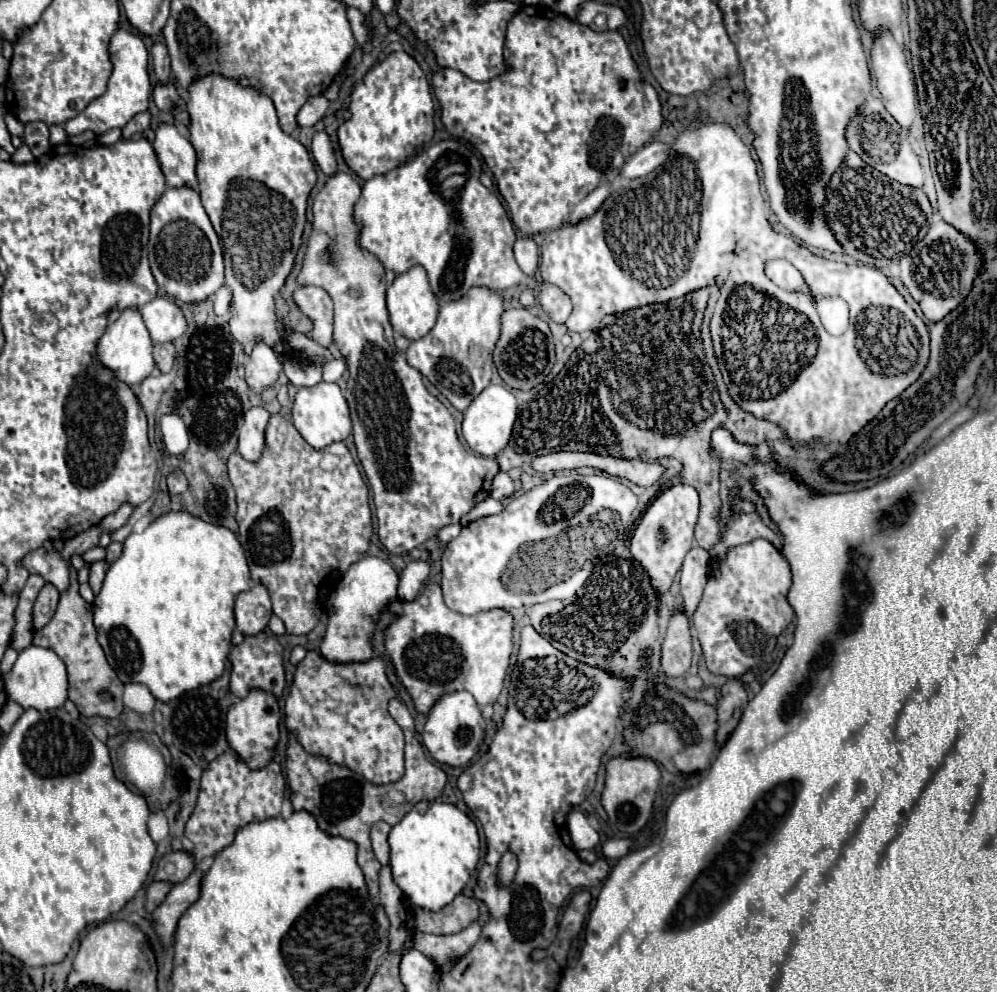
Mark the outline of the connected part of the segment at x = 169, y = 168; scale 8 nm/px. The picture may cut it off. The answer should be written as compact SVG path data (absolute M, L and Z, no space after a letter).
M161 125L155 129L153 147L157 151L163 175L169 187L197 189L195 165L197 155L189 139L185 139L175 125Z

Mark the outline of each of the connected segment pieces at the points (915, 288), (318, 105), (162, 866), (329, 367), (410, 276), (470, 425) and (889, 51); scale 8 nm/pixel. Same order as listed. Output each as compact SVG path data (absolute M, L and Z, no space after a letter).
M935 221L929 227L927 235L919 243L915 243L911 253L899 259L899 267L901 267L901 275L899 275L901 283L911 293L911 297L919 303L925 317L929 321L941 321L969 295L973 281L979 273L981 259L973 243L963 233L959 233L955 227L951 227L945 221Z
M315 95L315 97L307 99L307 103L301 107L301 111L299 111L299 115L297 115L297 123L299 123L301 127L315 125L317 121L323 119L327 107L329 107L329 101L327 101L323 95Z
M173 851L173 853L167 853L161 857L161 861L157 865L155 879L181 883L193 871L195 871L195 857L187 851Z
M335 359L323 367L323 381L337 381L345 375L345 371L347 371L345 359Z
M415 265L409 271L405 271L403 275L397 275L393 285L387 289L387 309L389 309L389 317L391 317L391 325L397 333L401 333L403 337L415 341L423 335L427 335L427 331L431 331L431 327L437 321L437 313L439 313L439 303L429 287L429 279L427 279L427 271L423 271L423 267Z
M489 385L471 401L467 411L463 413L463 437L475 453L493 457L499 451L503 451L505 445L509 443L515 417L517 417L517 401L513 393L501 385Z
M883 33L873 41L871 49L871 63L873 63L873 73L877 77L877 89L881 93L881 99L885 103L885 109L891 113L891 117L905 129L911 131L915 125L921 123L921 115L915 109L917 105L917 93L915 93L915 81L913 81L913 71L909 71L907 57L903 49L897 45L891 33Z

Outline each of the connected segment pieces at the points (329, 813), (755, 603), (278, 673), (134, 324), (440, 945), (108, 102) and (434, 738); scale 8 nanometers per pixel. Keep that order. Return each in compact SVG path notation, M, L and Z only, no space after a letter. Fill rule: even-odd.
M391 699L389 713L395 721L401 721L401 729L407 737L407 741L405 741L405 745L407 745L405 747L405 773L395 783L373 785L343 765L331 763L321 755L307 753L295 741L295 735L289 735L289 747L287 747L287 781L289 781L289 789L291 789L293 807L307 809L309 813L313 813L317 817L319 827L323 831L327 831L329 835L341 835L341 837L351 839L359 845L357 859L363 869L363 875L365 875L371 895L379 893L379 871L381 871L381 863L375 859L371 841L369 841L369 831L371 831L373 823L385 821L391 826L396 825L407 815L407 811L411 811L411 807L415 803L425 801L425 799L427 801L439 799L443 793L445 781L447 781L443 769L435 767L425 757L421 743L415 739L413 717L409 715L407 707L401 701Z
M755 539L747 545L733 547L727 553L727 563L725 561L719 565L713 563L703 599L699 603L699 609L693 613L693 627L701 641L705 663L711 673L723 675L723 677L739 677L745 671L749 671L751 667L755 667L759 661L763 661L765 653L769 649L773 649L777 637L793 619L793 607L787 601L789 587L791 587L789 563L781 555L781 551L775 549L765 539ZM739 623L753 623L755 629L751 633L747 629L737 629Z
M261 631L257 635L249 635L245 637L245 641L241 645L233 645L231 653L229 653L229 661L231 661L231 693L235 693L237 697L245 697L251 689L265 689L275 693L275 697L281 697L283 689L285 689L285 673L283 673L283 647L281 643L275 639L273 633L269 631Z
M127 307L125 311L121 311L121 317L115 323L109 323L107 331L99 339L97 355L99 355L101 363L105 367L109 367L111 371L115 371L115 375L127 385L141 383L145 377L151 375L151 371L155 369L153 343L151 343L151 335L149 335L137 307Z
M475 921L467 929L453 933L453 935L427 935L419 933L413 939L413 947L417 951L423 951L427 959L431 959L437 967L443 967L449 961L461 959L479 939L481 925Z
M119 29L111 37L111 61L113 61L113 75L109 79L105 95L93 99L75 119L65 123L67 135L81 135L87 129L91 129L95 133L105 133L113 127L125 127L133 115L147 111L153 87L151 87L149 69L147 69L149 67L149 51L143 43L143 37L135 31Z
M467 691L443 695L439 703L429 711L425 731L423 731L423 743L429 749L431 757L439 763L451 765L451 767L463 767L467 765L479 751L485 739L485 719L481 717L479 705L475 703L473 695Z

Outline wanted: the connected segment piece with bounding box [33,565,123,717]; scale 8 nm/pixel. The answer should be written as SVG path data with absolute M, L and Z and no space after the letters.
M69 565L69 577L71 577L71 587L67 589L67 593L61 593L59 607L53 619L43 629L35 631L33 643L39 647L47 647L61 657L69 675L69 699L75 703L81 715L119 717L123 711L123 699L121 699L123 683L107 663L105 653L97 643L97 631L93 625L93 605L79 595L77 569L71 565Z

